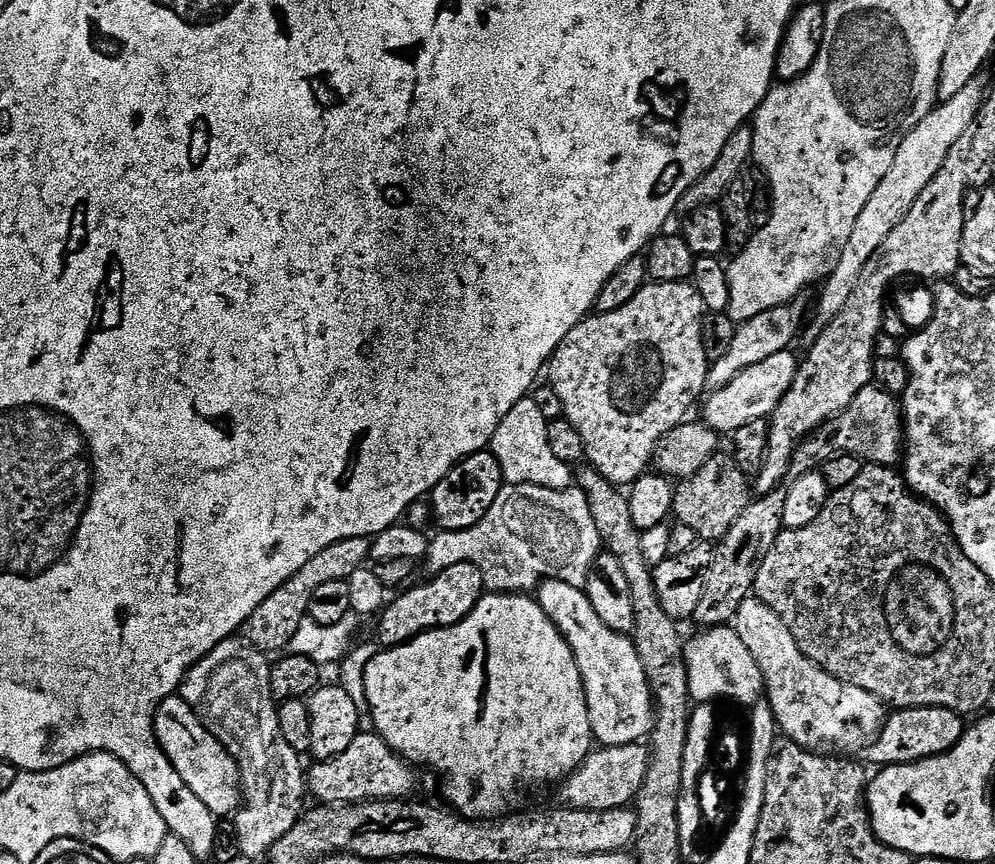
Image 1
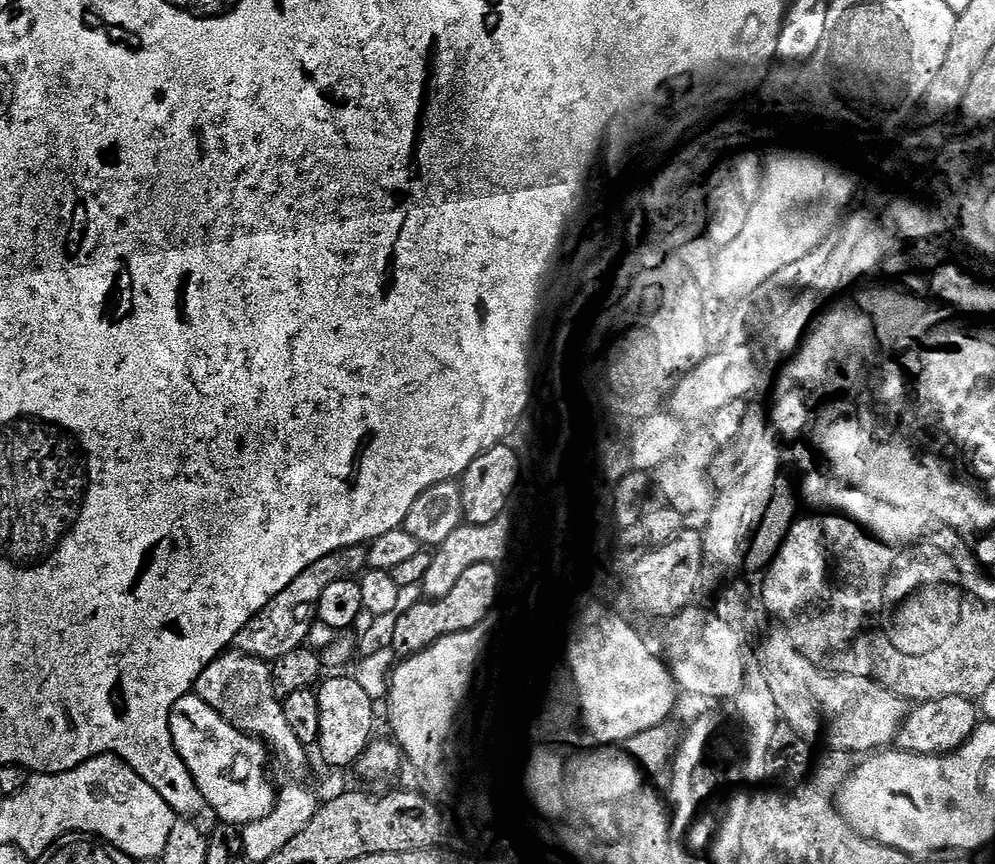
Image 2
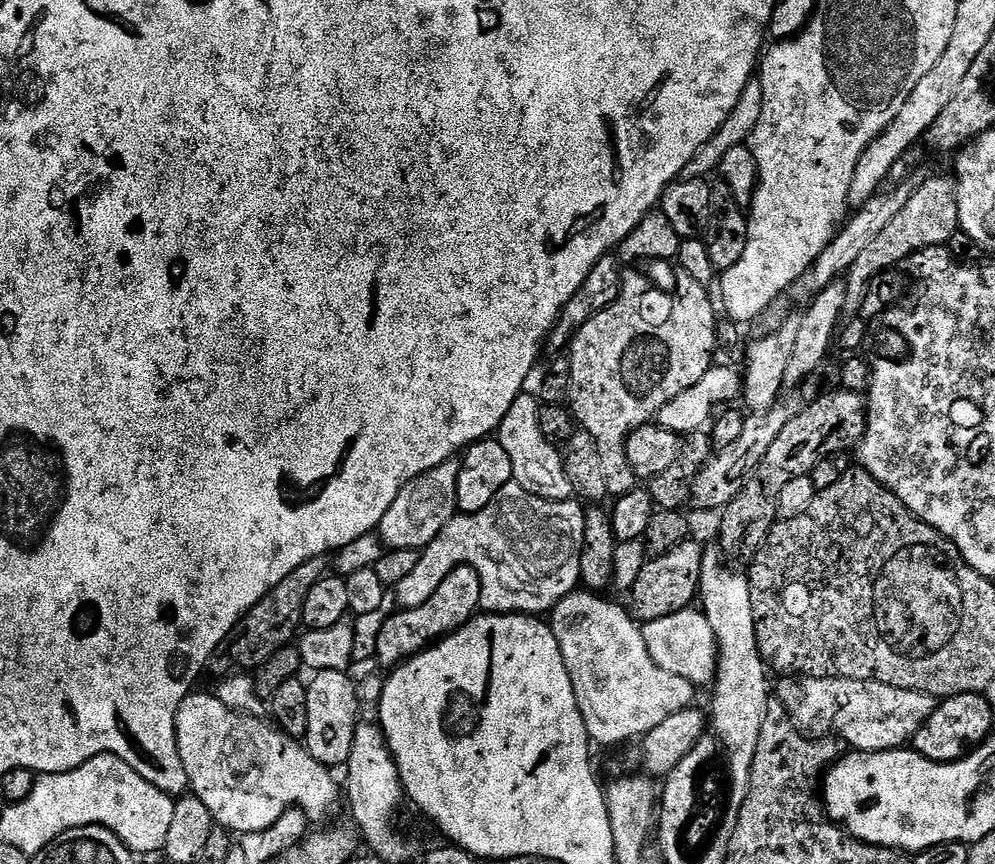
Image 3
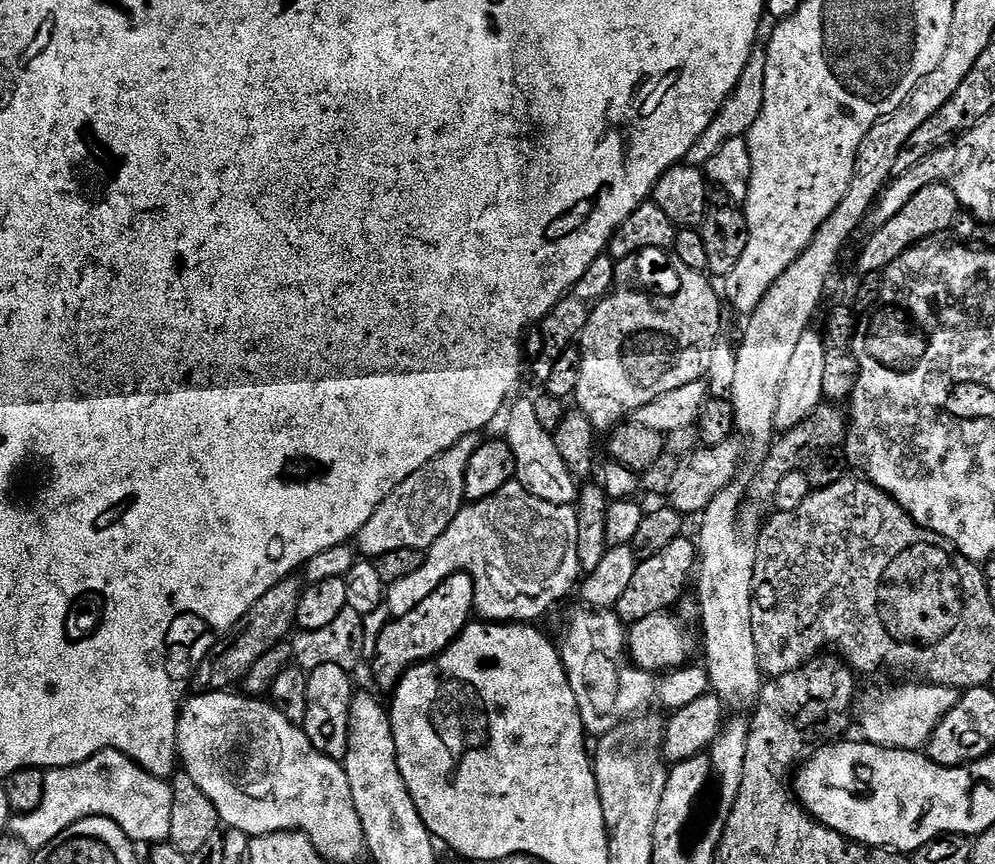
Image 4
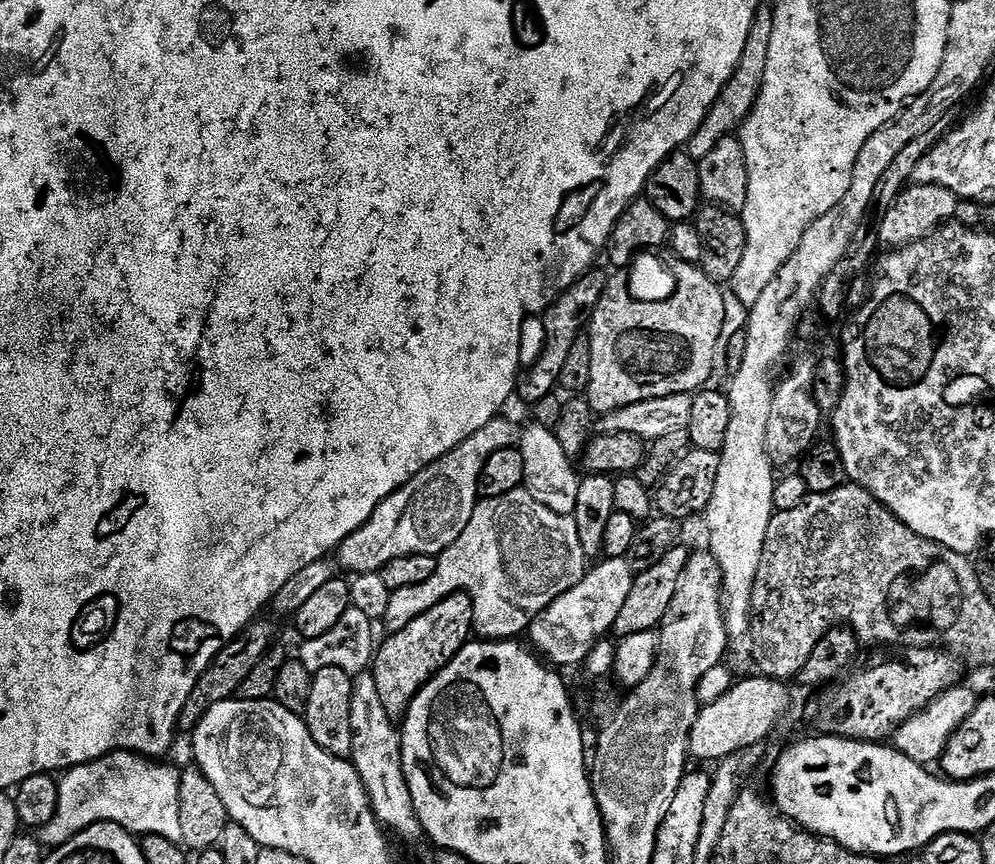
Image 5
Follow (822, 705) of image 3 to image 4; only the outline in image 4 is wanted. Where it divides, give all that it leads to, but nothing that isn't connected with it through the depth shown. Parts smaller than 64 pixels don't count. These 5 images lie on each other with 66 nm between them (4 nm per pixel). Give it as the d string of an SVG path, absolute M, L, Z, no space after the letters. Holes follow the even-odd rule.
M912 682L905 688L892 688L860 720L859 735L867 743L880 748L897 748L903 752L920 752L927 749L936 727L958 706L962 695L959 688L947 688L941 684Z

